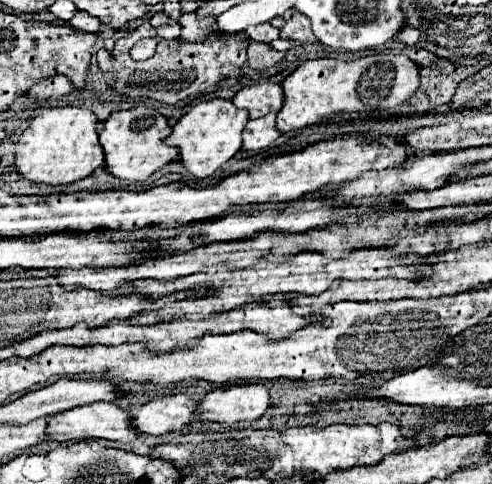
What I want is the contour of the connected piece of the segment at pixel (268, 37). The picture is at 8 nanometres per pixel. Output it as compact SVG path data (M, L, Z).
M265 22L265 24L257 24L257 26L251 26L251 28L247 28L245 32L247 32L247 36L249 36L251 40L267 42L267 44L271 44L273 40L279 38L279 30L273 28L269 22Z

